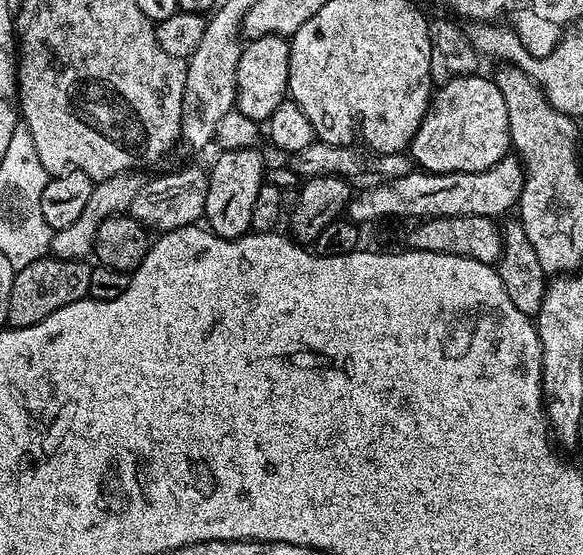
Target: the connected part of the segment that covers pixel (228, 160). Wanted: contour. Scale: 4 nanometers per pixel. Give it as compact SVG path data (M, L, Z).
M258 148L229 150L220 152L215 166L210 166L207 175L207 194L205 195L206 228L218 237L232 241L252 232L253 203L257 200L257 191L264 185L265 162Z

